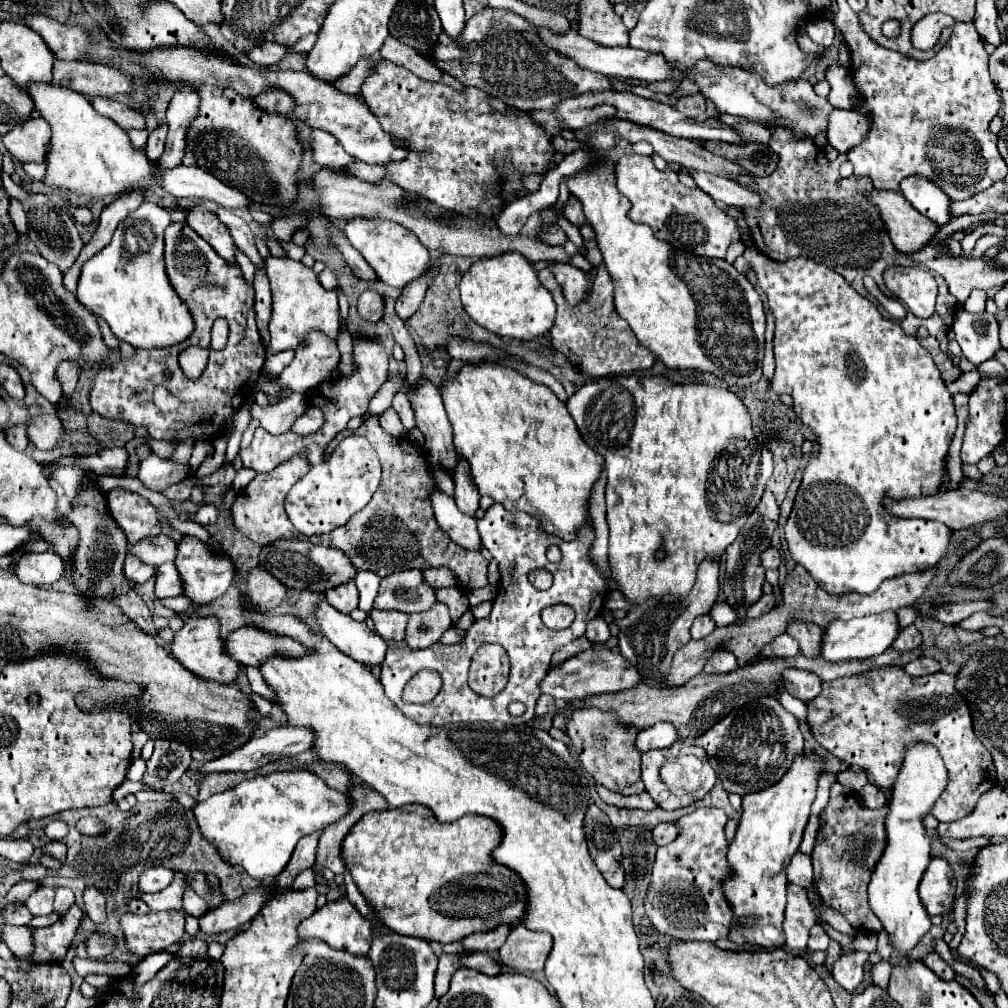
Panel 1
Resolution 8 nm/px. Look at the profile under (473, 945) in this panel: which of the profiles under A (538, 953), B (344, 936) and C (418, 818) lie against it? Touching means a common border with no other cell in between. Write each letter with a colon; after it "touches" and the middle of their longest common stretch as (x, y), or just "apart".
A: touches (505, 939)
B: apart
C: touches (486, 931)

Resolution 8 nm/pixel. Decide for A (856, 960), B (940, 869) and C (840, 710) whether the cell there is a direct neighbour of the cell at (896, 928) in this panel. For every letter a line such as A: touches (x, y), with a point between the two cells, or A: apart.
A: apart
B: touches (918, 892)
C: touches (942, 761)

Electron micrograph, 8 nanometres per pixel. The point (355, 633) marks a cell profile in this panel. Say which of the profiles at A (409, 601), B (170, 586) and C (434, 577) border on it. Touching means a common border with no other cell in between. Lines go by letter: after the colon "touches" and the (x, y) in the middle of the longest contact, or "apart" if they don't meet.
A: apart
B: apart
C: apart

